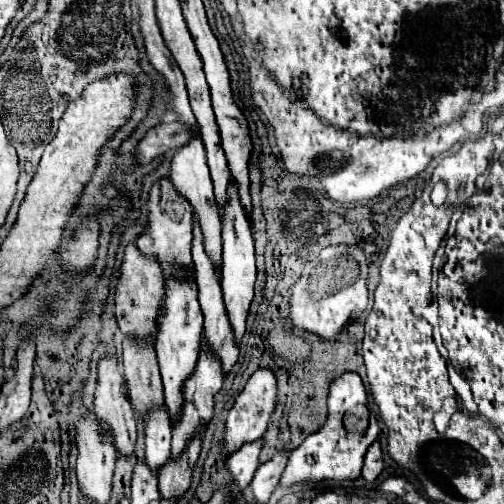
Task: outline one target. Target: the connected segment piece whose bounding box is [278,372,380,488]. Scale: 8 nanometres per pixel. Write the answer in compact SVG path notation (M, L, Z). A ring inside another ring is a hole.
M348 372L336 378L330 386L328 396L328 420L326 424L310 434L296 450L290 452L288 464L280 476L282 488L292 488L300 482L320 482L320 480L356 480L360 476L362 460L370 444L378 438L380 428L376 416L368 408L368 398L364 384L358 374Z

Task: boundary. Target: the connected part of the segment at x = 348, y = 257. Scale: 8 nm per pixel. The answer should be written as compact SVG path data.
M328 246L320 252L318 258L310 260L296 284L290 288L292 296L288 300L290 308L290 322L294 328L302 328L306 332L316 334L320 340L334 338L348 322L358 320L366 306L368 306L368 288L366 288L366 276L368 276L368 260L364 258L364 252L358 246Z

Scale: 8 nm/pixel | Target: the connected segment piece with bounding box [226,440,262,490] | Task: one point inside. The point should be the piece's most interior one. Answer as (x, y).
(241, 465)

